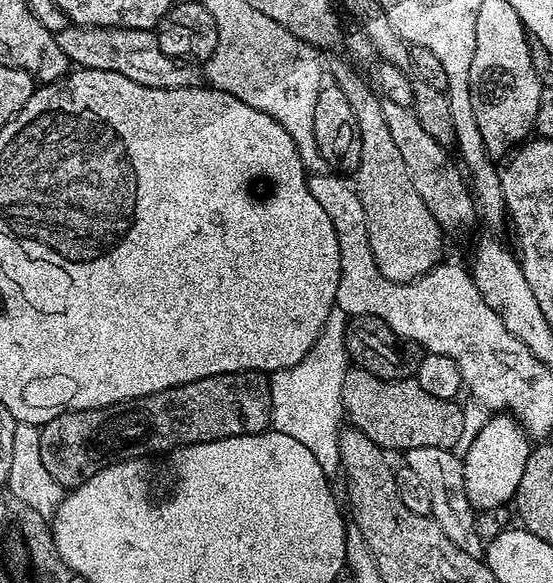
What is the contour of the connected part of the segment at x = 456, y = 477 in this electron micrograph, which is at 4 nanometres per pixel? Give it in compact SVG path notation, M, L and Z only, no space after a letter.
M413 447L406 450L405 464L413 467L413 471L425 482L431 500L431 516L441 527L441 531L445 531L445 535L449 535L449 539L461 551L482 554L485 541L479 538L479 533L475 530L477 511L469 503L469 495L465 491L462 456L441 447Z

